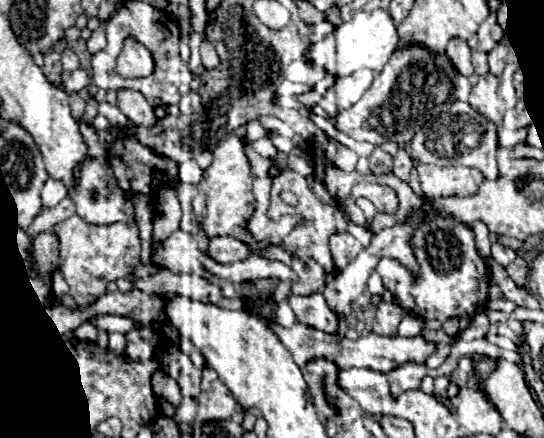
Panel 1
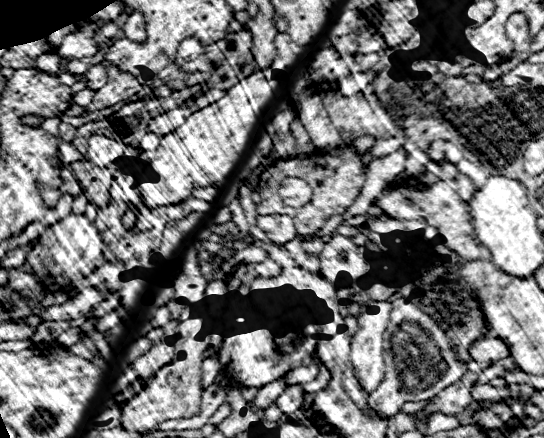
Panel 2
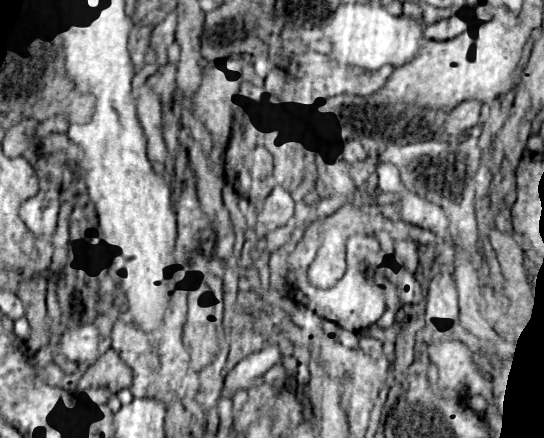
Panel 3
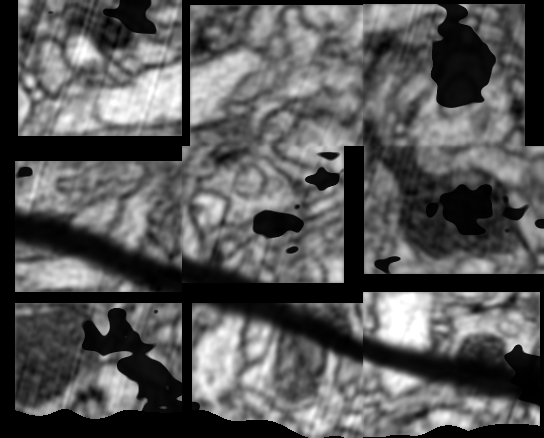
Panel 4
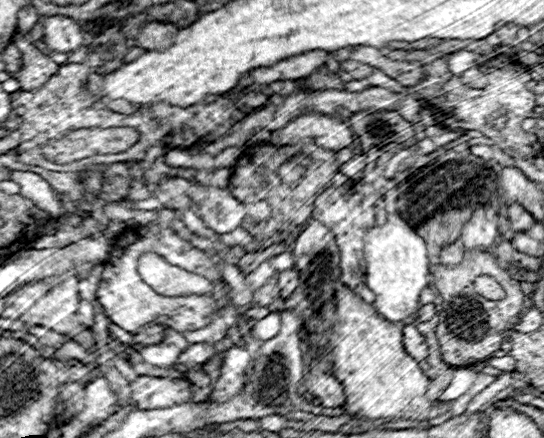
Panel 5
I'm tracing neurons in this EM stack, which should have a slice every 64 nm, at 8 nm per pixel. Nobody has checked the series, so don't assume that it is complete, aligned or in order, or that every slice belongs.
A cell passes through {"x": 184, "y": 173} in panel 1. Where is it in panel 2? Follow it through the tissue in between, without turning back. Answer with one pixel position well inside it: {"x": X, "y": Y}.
{"x": 366, "y": 63}

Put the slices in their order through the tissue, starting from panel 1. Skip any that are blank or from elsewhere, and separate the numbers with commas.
1, 4, 2, 3, 5

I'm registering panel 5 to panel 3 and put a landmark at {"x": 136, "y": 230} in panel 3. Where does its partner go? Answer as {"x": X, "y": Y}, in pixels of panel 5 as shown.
{"x": 179, "y": 67}

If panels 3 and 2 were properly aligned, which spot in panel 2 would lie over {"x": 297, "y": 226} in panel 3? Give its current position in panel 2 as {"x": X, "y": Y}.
{"x": 279, "y": 249}

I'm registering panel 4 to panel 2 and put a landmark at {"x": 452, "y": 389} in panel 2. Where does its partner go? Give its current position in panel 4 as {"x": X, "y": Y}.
{"x": 316, "y": 411}

